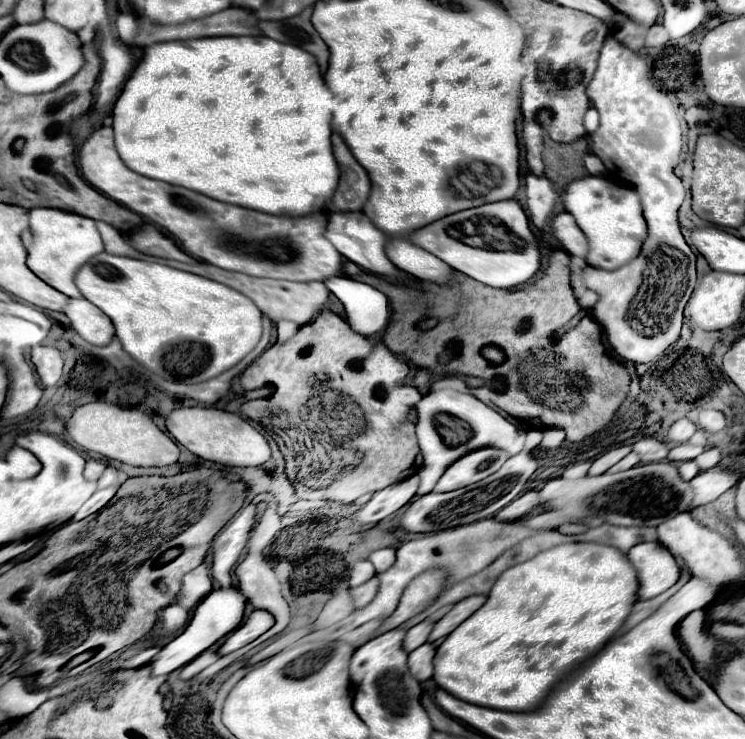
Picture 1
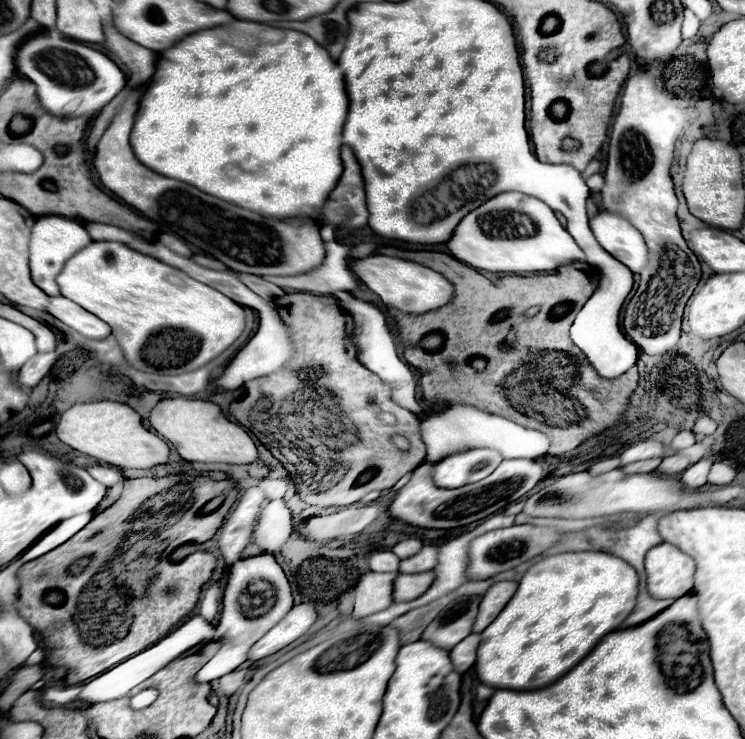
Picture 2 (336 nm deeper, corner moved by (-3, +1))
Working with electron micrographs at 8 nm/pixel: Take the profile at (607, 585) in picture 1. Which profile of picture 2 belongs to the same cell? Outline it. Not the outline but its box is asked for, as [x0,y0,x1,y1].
[474,552,638,690]

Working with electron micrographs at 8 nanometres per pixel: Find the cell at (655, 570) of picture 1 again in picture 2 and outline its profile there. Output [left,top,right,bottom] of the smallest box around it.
[646,544,696,598]

